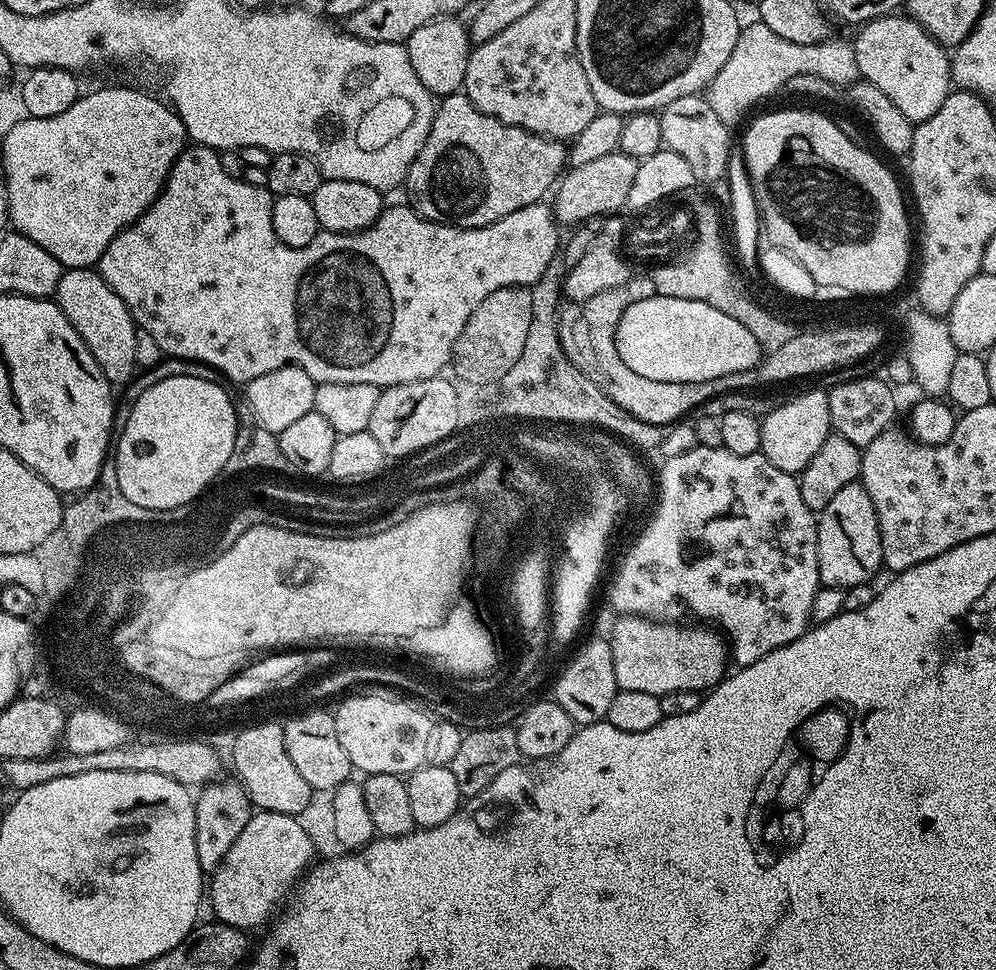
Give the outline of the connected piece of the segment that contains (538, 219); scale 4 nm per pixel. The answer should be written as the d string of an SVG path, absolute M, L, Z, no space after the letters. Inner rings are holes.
M202 144L185 147L180 157L174 161L168 172L168 181L158 198L148 207L136 222L122 229L106 246L98 265L100 277L126 302L136 327L144 332L164 351L163 355L177 360L194 360L205 369L220 373L225 381L246 386L254 378L262 374L270 374L270 370L278 370L282 366L298 366L310 374L317 384L326 382L370 382L381 390L392 388L395 384L430 380L441 375L444 367L449 367L452 351L458 336L474 310L496 290L503 287L536 286L552 268L552 260L558 256L556 247L560 244L560 232L553 205L548 202L522 206L522 210L514 210L514 214L506 214L493 224L481 228L458 228L454 224L439 224L436 220L428 220L419 216L410 206L404 208L385 207L376 222L361 232L321 232L316 235L310 246L291 248L278 242L278 234L274 234L272 221L273 195L263 183L247 184L244 180L235 180L224 169L220 161L221 153L214 148L205 148Z

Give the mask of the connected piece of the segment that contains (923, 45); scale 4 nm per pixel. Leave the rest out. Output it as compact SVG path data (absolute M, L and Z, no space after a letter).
M907 14L880 16L857 32L852 49L861 77L878 86L908 120L919 122L933 116L954 88L952 62L944 45Z

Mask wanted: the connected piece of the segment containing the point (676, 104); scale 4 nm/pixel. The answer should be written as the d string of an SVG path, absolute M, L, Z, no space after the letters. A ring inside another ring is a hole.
M684 95L668 103L659 113L663 145L689 163L698 184L710 184L725 177L732 135L714 108L701 95Z

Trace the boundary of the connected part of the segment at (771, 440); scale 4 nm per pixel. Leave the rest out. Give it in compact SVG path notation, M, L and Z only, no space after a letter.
M823 387L812 388L809 392L800 392L797 396L790 397L785 404L777 403L761 419L760 429L760 451L764 456L770 458L770 462L774 462L778 470L799 474L810 462L810 458L818 454L822 442L826 442L826 438L832 432L827 391Z

